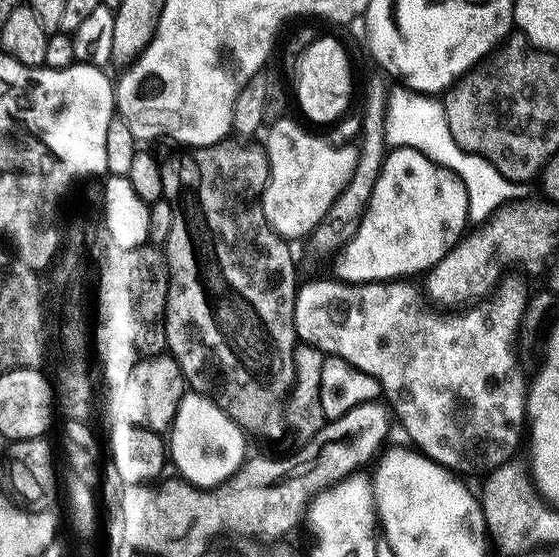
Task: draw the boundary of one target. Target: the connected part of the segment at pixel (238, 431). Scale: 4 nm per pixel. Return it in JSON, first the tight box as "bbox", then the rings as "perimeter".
{"bbox":[168,391,246,489],"perimeter":[[[188,391],[182,396],[178,414],[168,433],[168,457],[182,472],[179,473],[181,480],[200,489],[213,489],[225,486],[225,481],[245,463],[246,440],[246,430],[222,410],[213,396]]]}

